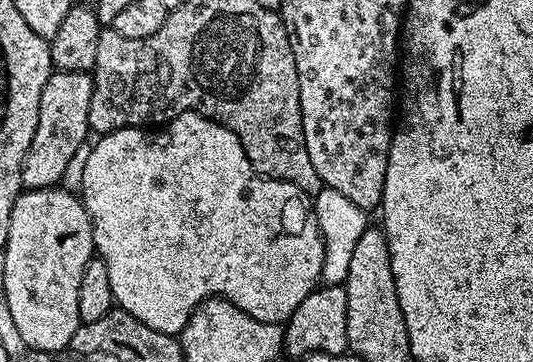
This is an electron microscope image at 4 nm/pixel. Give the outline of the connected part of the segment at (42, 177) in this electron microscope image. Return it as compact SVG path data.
M64 69L52 72L41 91L41 107L37 131L23 164L23 183L27 189L55 187L63 181L69 159L88 140L89 105L93 99L95 82L90 72L81 69Z

